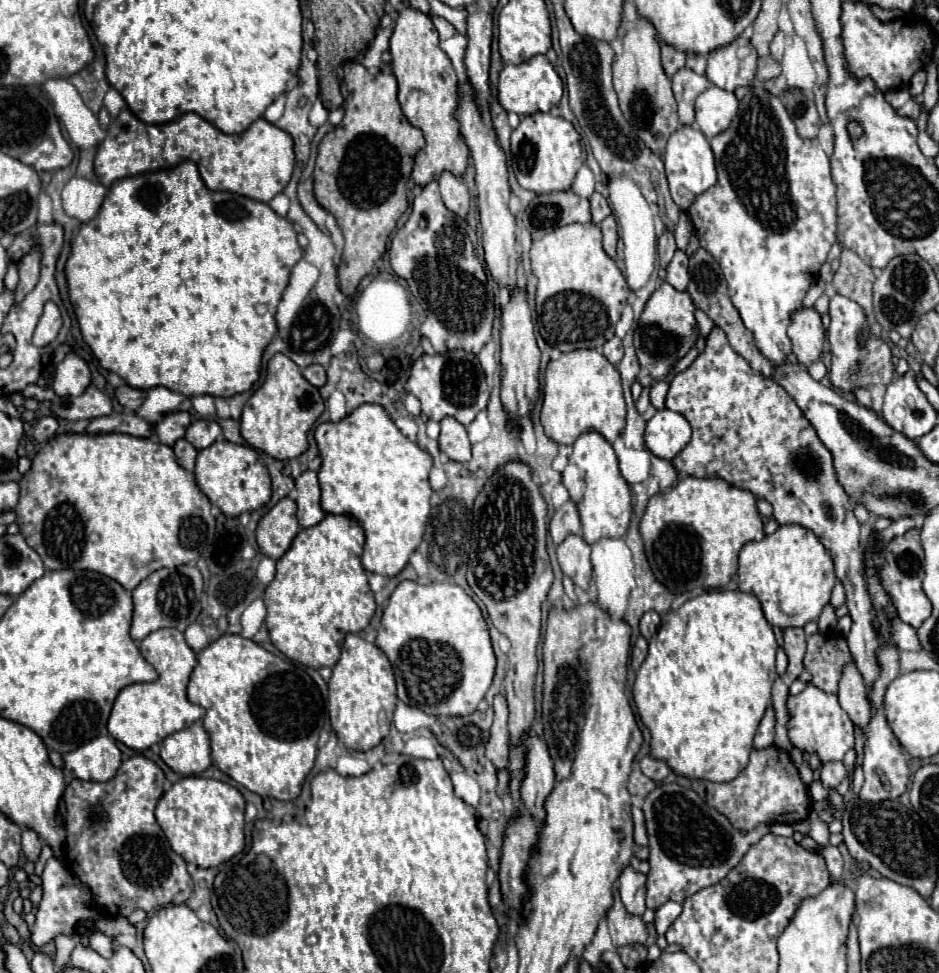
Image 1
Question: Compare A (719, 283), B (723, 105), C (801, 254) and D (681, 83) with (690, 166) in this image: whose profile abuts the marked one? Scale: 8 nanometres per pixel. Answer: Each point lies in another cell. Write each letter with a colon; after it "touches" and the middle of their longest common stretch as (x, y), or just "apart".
A: apart
B: touches (701, 131)
C: touches (716, 173)
D: touches (687, 125)

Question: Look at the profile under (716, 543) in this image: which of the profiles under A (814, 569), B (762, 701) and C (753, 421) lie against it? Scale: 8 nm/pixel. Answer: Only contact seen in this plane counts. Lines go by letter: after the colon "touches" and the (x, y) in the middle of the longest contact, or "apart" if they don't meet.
A: touches (741, 549)
B: touches (713, 589)
C: touches (724, 481)

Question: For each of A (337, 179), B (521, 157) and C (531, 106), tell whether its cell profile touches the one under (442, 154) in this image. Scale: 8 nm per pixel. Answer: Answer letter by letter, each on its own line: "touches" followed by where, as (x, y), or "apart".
A: touches (411, 124)
B: apart
C: apart

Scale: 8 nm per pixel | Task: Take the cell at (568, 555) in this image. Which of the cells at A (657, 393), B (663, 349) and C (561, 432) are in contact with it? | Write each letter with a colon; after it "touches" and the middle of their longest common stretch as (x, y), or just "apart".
A: apart
B: apart
C: apart

